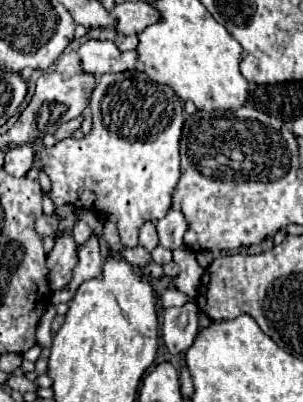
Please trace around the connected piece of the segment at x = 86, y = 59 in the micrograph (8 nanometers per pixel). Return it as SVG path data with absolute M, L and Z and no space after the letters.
M87 40L79 46L77 56L81 60L81 68L93 76L133 70L137 60L137 52L121 52L109 40Z

